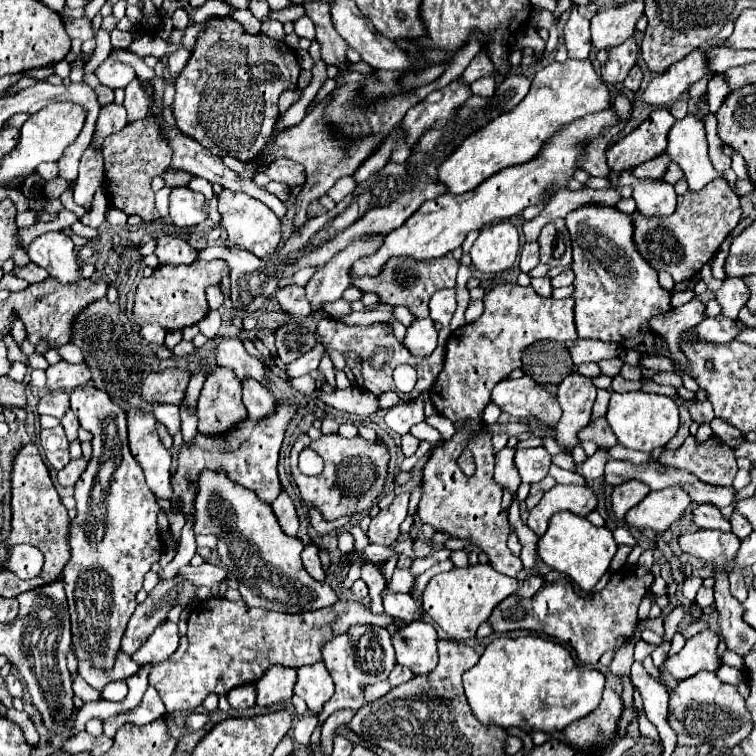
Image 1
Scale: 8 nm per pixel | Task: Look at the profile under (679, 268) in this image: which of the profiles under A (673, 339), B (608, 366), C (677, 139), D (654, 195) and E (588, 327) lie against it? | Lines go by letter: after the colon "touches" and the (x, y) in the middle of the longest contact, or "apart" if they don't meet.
A: apart
B: apart
C: touches (704, 186)
D: touches (658, 215)
E: touches (637, 249)

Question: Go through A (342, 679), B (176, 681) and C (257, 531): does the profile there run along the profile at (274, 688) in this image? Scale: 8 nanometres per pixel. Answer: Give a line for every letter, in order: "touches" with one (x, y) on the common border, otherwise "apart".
A: apart
B: touches (280, 665)
C: apart

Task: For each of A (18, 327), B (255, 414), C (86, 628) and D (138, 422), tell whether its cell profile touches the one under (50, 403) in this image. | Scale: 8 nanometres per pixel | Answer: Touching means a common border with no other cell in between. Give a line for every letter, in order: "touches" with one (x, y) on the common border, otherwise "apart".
A: apart
B: apart
C: touches (69, 402)
D: apart

